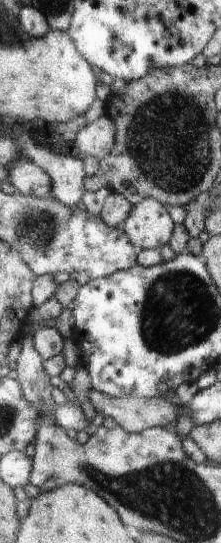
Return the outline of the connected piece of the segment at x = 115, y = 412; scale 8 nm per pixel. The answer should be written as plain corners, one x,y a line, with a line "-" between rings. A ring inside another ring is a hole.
91,389
87,397
96,413
101,413
104,418
111,417
117,426
137,434
152,427
167,427
169,423
178,421
183,412
181,407
171,404
165,397
112,398
95,389

